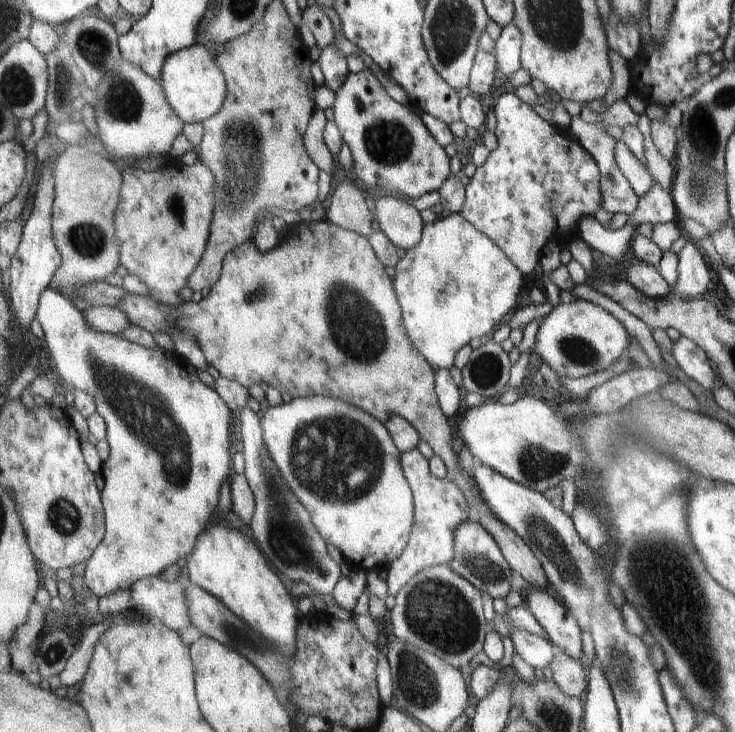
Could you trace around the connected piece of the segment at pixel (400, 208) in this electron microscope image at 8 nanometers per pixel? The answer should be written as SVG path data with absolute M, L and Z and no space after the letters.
M379 197L372 202L372 210L378 229L383 231L395 246L404 248L405 251L419 246L426 222L423 222L423 218L415 206L407 204L404 198L401 200L394 197Z

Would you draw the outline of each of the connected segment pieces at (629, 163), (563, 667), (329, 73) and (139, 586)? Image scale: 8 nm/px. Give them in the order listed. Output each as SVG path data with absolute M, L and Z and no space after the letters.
M621 139L614 144L614 161L636 197L643 196L651 188L654 182L646 166L633 157Z
M555 647L550 670L552 681L558 685L563 694L584 702L587 686L586 675L578 660Z
M333 43L321 50L316 62L323 75L323 84L337 94L350 73L347 57L337 48L337 44Z
M147 577L133 585L135 606L153 618L161 619L168 627L183 632L192 623L188 609L185 582L163 582L160 577Z

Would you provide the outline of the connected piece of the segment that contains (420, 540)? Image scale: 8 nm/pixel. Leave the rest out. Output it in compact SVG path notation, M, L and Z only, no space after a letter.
M417 448L402 453L402 465L414 491L414 529L406 552L389 566L387 586L389 593L396 597L399 591L419 571L439 565L447 565L455 556L455 531L469 520L469 501L464 492L449 478L437 478L430 469L429 459Z

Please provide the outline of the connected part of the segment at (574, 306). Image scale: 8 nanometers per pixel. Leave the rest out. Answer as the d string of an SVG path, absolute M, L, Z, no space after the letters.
M567 298L541 318L532 348L539 362L564 379L578 379L602 371L622 355L630 336L623 325L600 306L579 298Z

